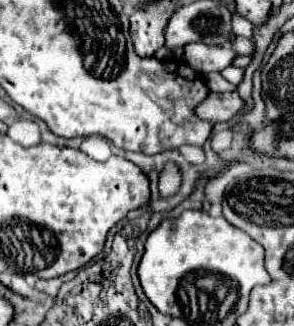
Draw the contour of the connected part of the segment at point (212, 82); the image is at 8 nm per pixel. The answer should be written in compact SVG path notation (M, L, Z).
M210 74L210 76L204 76L208 88L212 92L228 92L228 90L236 90L236 84L230 84L228 80L222 78L222 74Z

